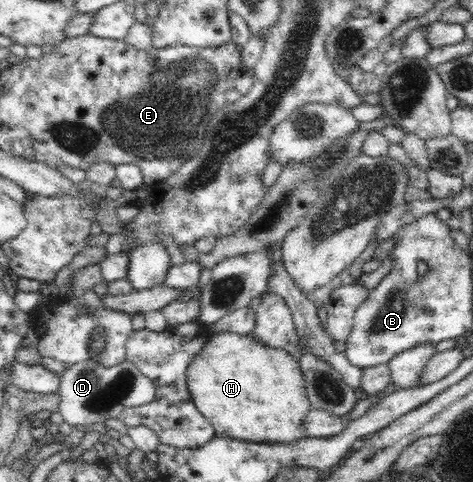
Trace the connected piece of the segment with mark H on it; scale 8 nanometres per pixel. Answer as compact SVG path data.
M250 334L209 335L204 349L189 363L187 384L198 411L214 426L216 437L264 444L308 438L303 423L313 407L298 360L282 349L262 346Z

